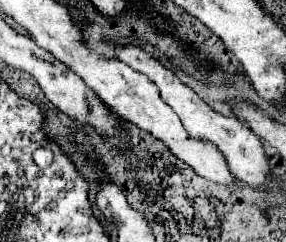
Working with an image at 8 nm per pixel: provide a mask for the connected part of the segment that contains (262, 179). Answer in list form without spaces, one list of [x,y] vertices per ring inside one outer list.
[[[116,44],[116,58],[120,58],[120,62],[128,64],[132,70],[148,76],[160,90],[162,100],[178,114],[178,118],[182,120],[184,128],[188,130],[188,134],[192,138],[200,138],[200,140],[208,140],[212,144],[216,144],[216,148],[222,152],[224,160],[228,162],[230,172],[244,180],[246,184],[250,184],[252,188],[270,188],[270,180],[268,180],[268,162],[266,162],[266,154],[264,154],[264,146],[262,142],[248,130],[248,126],[244,126],[238,118],[228,118],[218,114],[216,110],[212,110],[190,86],[186,86],[184,82],[180,82],[180,78],[166,68],[160,60],[156,60],[152,54],[148,54],[144,48],[140,48],[138,44]]]

